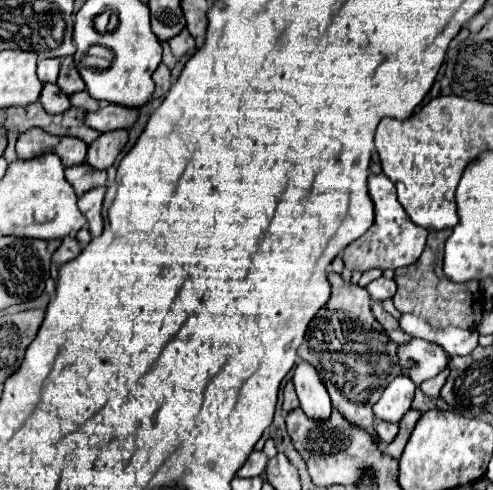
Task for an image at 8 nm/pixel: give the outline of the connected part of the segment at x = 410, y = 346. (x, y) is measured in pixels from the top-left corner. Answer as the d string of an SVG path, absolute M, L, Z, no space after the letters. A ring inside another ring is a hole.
M414 338L408 344L402 344L400 358L402 358L402 366L406 368L406 376L410 376L416 386L446 370L450 362L450 356L444 352L442 346L420 338Z

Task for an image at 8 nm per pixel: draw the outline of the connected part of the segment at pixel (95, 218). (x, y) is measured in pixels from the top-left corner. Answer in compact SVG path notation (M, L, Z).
M94 188L90 192L86 192L80 200L78 200L78 208L80 212L88 218L88 228L92 236L98 236L104 228L104 220L102 220L102 200L104 200L106 188Z

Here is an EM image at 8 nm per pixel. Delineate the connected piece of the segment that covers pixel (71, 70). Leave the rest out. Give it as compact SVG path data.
M66 56L66 58L62 60L60 76L58 76L58 86L60 86L60 88L62 88L62 92L64 92L64 94L68 94L68 96L72 96L72 94L76 94L76 92L86 90L86 84L84 84L84 80L82 80L82 78L80 78L80 74L78 74L78 70L76 70L76 66L74 66L72 56Z

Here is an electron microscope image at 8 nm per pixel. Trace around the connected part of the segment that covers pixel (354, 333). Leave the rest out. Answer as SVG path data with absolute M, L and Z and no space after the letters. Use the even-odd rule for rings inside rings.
M330 272L328 282L332 284L332 296L324 310L308 326L308 334L298 348L298 356L312 364L324 382L332 404L338 412L354 426L366 430L372 438L380 442L374 430L372 406L382 396L382 390L390 380L404 374L398 358L398 344L394 344L384 328L372 314L372 298L366 288L344 282L340 274Z

